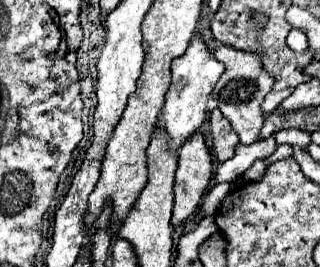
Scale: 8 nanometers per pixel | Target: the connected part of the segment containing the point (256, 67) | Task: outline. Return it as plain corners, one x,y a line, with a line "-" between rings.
220,45
214,51
214,57
226,65
224,75
216,83
212,97
218,99
218,109
224,113
224,117
232,123
234,131
240,135
240,143
254,143
260,139
260,129
264,123
264,113
260,109
264,97
274,85
272,75
262,65
262,55
254,51
242,51
228,45

